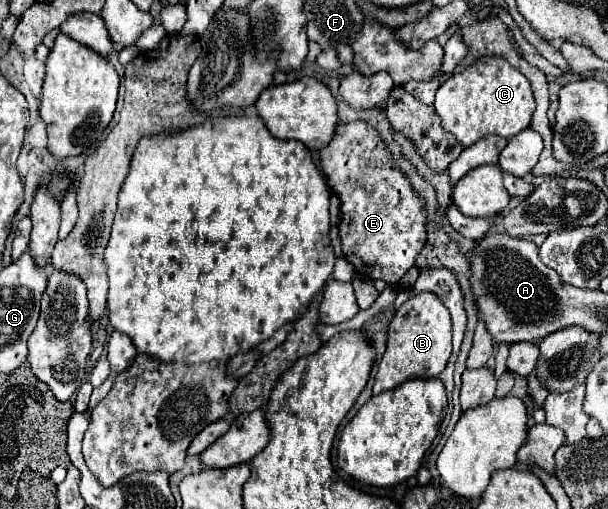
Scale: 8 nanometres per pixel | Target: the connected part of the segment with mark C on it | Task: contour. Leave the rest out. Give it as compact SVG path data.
M485 57L463 73L449 77L437 89L433 107L441 117L441 127L455 135L457 143L469 147L485 135L499 135L503 139L519 135L531 125L535 99L531 85L523 73L513 69L507 61Z

